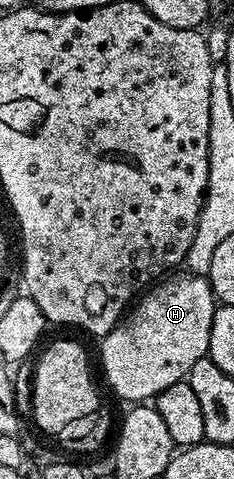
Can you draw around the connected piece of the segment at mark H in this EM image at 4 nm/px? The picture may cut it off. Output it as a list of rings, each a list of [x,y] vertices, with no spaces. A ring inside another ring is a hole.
[[[188,270],[182,273],[182,276],[170,275],[162,279],[144,297],[146,300],[142,299],[132,309],[133,316],[132,312],[126,315],[117,327],[109,331],[100,341],[101,364],[105,367],[105,380],[123,399],[133,400],[129,402],[152,401],[163,390],[167,390],[167,386],[182,383],[188,377],[191,366],[195,366],[195,362],[206,359],[215,311],[213,287],[204,276],[195,276]]]

